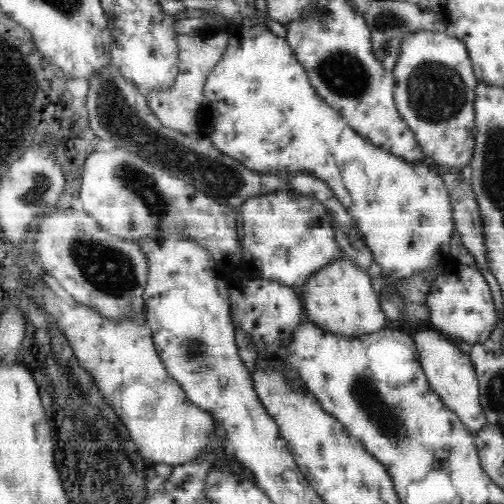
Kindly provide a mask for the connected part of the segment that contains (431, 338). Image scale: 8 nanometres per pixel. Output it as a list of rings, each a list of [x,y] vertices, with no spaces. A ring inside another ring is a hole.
[[[435,328],[414,331],[417,360],[426,375],[426,380],[445,407],[455,412],[469,431],[474,434],[486,425],[479,403],[479,380],[470,355],[458,348],[457,341],[442,335]]]

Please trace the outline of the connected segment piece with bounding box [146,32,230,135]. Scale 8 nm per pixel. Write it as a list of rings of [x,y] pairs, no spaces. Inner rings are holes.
[[[224,32],[214,37],[176,36],[174,38],[178,49],[178,60],[176,60],[178,74],[174,76],[170,86],[152,88],[146,96],[150,113],[164,128],[186,135],[199,134],[201,124],[198,124],[197,116],[203,103],[204,85],[212,68],[222,59],[229,39],[229,35]]]

